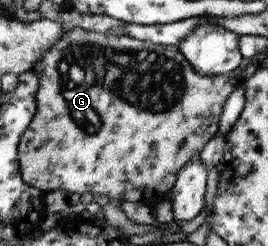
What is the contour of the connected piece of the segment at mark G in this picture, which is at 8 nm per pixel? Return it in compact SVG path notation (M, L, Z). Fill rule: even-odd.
M66 26L66 28L68 28L67 36L57 40L57 44L43 54L43 60L37 61L32 68L33 72L39 72L39 80L43 80L43 84L39 84L39 116L35 116L35 120L30 122L31 128L26 128L27 132L23 131L23 140L20 140L18 145L19 160L23 160L22 179L45 192L68 190L83 196L106 194L109 200L118 202L123 200L149 202L157 199L163 192L168 192L175 187L178 172L189 164L191 159L198 158L207 141L218 134L223 105L229 98L229 92L233 92L229 76L225 74L199 76L193 65L174 45L152 44L129 36L87 31L79 26Z

